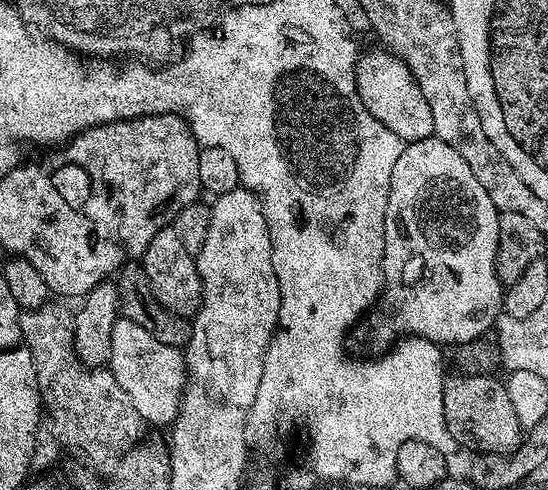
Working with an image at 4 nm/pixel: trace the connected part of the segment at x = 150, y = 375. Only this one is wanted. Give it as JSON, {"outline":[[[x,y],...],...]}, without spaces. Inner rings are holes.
{"outline":[[[119,316],[112,327],[112,359],[108,368],[116,383],[120,383],[120,391],[124,391],[147,426],[173,426],[178,408],[182,406],[182,393],[188,384],[186,355],[182,349],[160,343],[160,339],[144,331],[140,323],[132,323],[128,318]]]}

